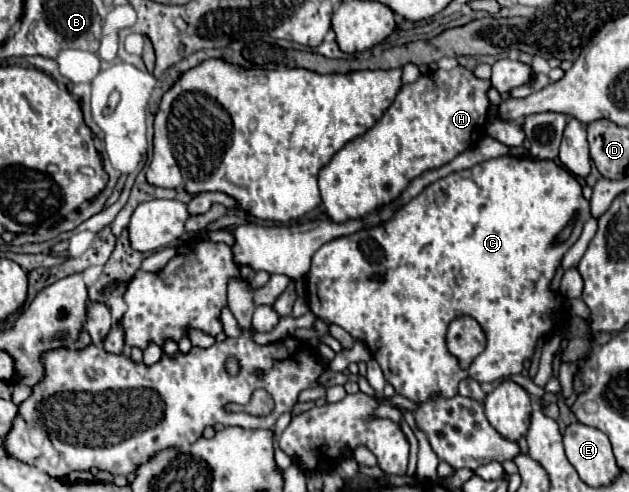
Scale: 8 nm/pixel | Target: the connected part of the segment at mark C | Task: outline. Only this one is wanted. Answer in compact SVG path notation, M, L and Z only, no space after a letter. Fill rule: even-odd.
M502 156L502 158L486 160L482 164L476 164L476 166L468 168L468 170L452 172L450 176L430 184L416 198L412 198L408 204L404 204L400 210L396 210L394 216L386 222L386 226L376 226L374 230L362 230L360 234L336 238L334 242L324 244L314 254L312 268L306 276L308 306L310 306L310 310L316 318L324 320L326 324L336 324L336 326L344 328L352 338L360 338L368 346L368 350L372 352L374 360L380 364L386 382L394 386L396 394L402 394L402 396L406 396L414 402L428 402L436 396L452 398L452 396L456 396L458 384L464 378L474 378L476 382L484 384L484 382L498 382L500 378L508 378L512 374L520 374L522 372L522 362L534 358L538 340L550 336L556 330L556 324L568 322L566 300L558 292L558 306L556 306L556 292L550 288L550 284L552 284L552 278L554 278L558 266L560 266L560 262L562 262L562 256L578 240L578 236L582 232L582 226L588 218L590 218L590 204L582 196L582 188L578 184L578 180L570 172L566 172L564 168L556 166L554 162L538 162L538 160L532 160L532 158L526 158L526 156L524 158ZM570 224L572 224L570 236L564 242L556 242L556 236ZM458 316L472 316L482 326L482 330L486 334L486 340L488 340L484 352L478 354L466 370L458 364L456 356L452 356L448 352L448 346L446 346L448 324Z

